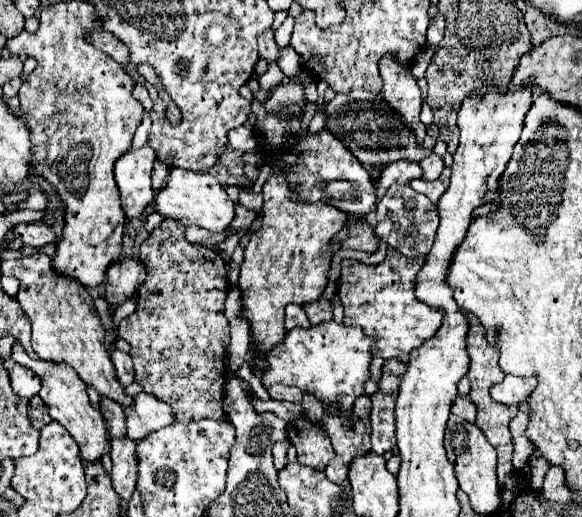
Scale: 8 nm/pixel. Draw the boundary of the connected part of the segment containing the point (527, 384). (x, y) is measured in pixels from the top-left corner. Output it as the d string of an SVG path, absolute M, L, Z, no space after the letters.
M506 376L500 384L496 384L492 390L490 390L490 396L492 400L500 402L500 404L518 404L522 400L526 400L526 394L530 394L530 390L534 390L536 382L534 380L522 380L522 378L516 378L516 376Z

